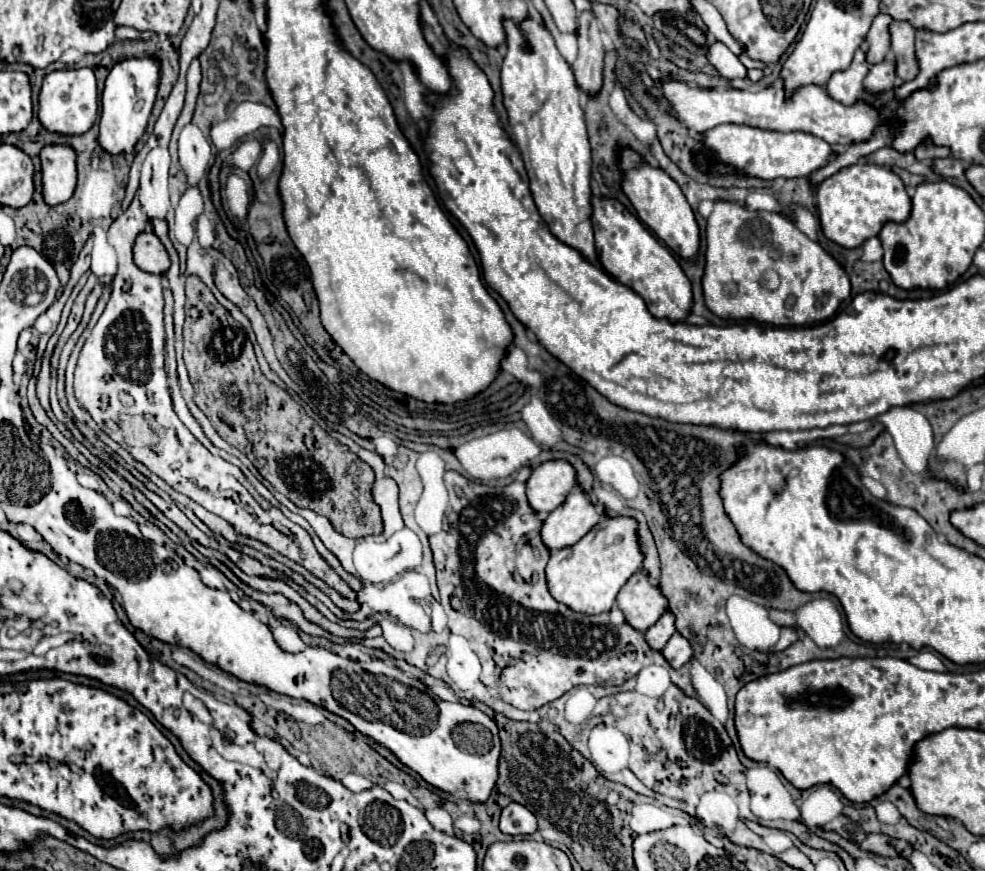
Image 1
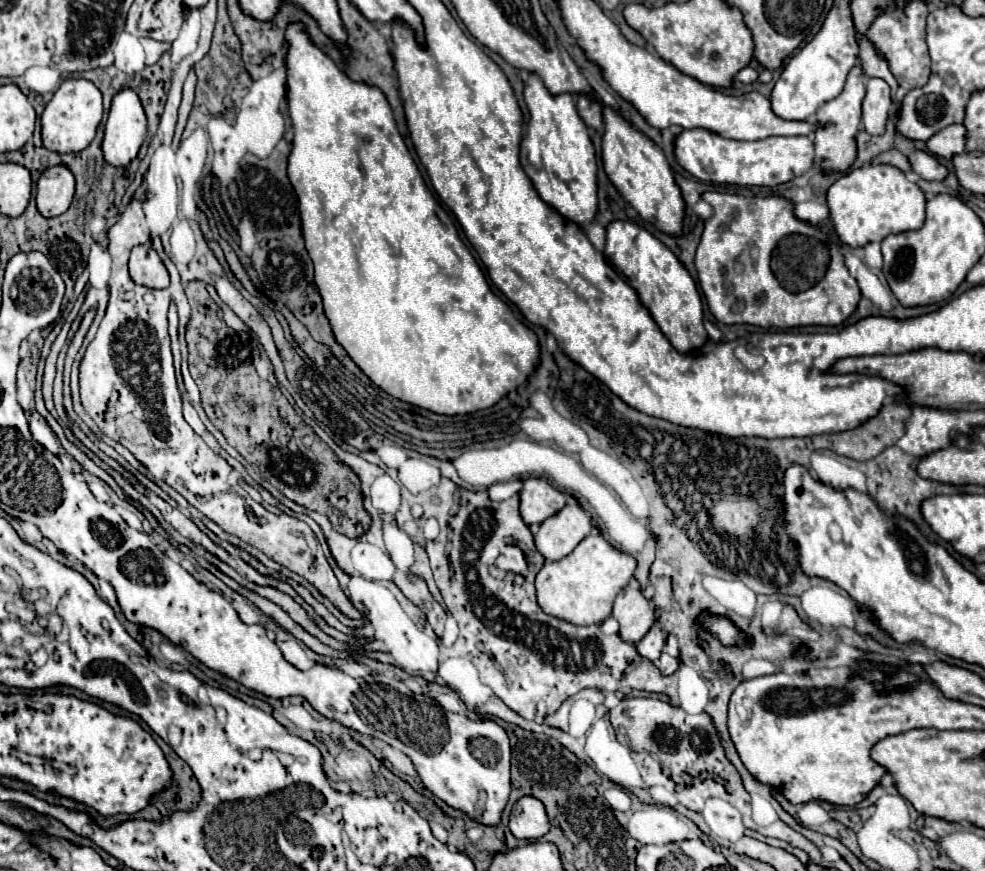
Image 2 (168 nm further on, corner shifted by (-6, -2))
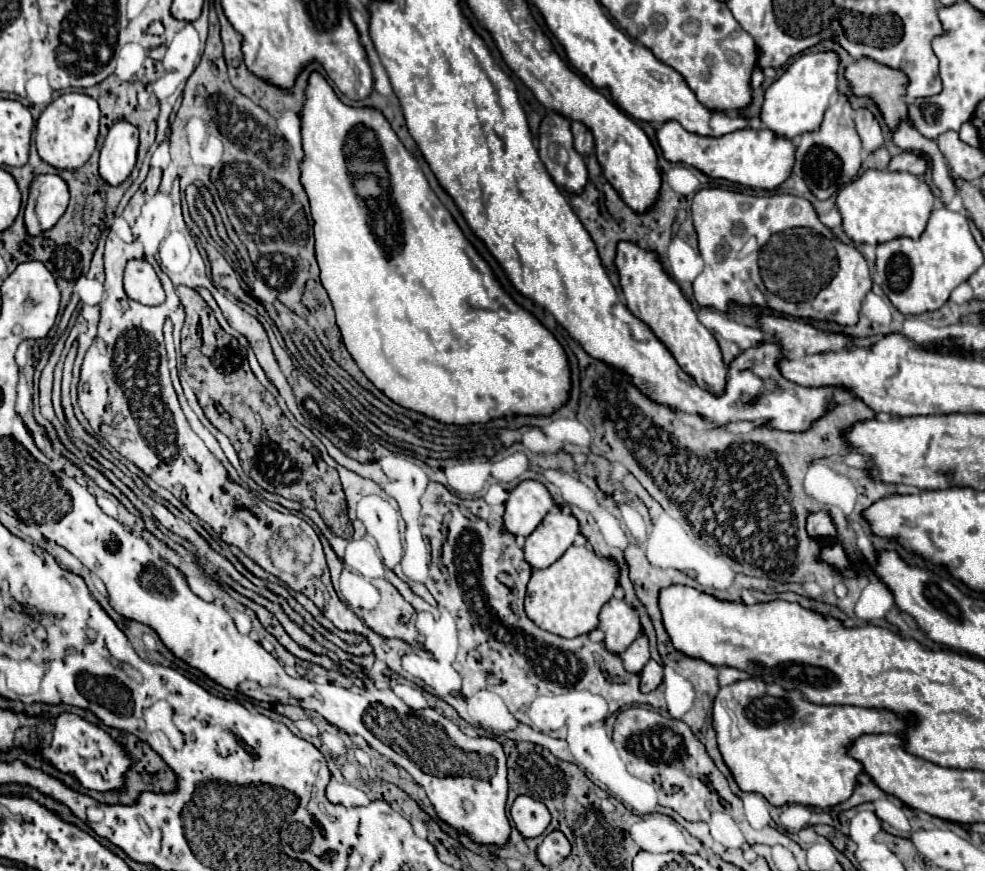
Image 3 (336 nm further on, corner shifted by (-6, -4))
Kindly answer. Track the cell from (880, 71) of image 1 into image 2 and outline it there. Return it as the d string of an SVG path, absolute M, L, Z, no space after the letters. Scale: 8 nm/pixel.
M882 78L866 80L866 98L862 102L862 120L868 134L882 134L892 106L890 86Z

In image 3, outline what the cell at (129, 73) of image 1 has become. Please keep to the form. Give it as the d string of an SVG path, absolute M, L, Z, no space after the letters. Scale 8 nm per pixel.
M116 122L100 150L100 176L110 184L122 184L136 164L138 130L128 122Z

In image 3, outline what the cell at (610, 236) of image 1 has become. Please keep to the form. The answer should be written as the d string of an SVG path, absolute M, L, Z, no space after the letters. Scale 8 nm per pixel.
M620 242L616 266L628 310L636 314L636 318L640 318L656 334L656 338L664 342L664 346L668 346L680 368L686 374L692 374L700 388L708 390L710 394L720 394L720 390L724 390L724 382L728 380L728 368L722 362L720 346L716 338L698 322L690 302L682 294L680 286L664 272L660 260L652 252L642 250L632 242Z

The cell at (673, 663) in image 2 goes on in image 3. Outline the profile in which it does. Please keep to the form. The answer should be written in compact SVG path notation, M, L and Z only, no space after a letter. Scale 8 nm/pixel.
M654 660L646 662L644 670L640 672L640 692L646 694L646 692L652 692L654 688L658 688L662 682L662 676L664 676L662 666L658 666Z

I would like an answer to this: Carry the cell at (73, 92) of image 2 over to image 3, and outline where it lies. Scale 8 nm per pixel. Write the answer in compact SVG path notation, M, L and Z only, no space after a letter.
M62 94L56 98L36 122L36 150L40 158L58 170L78 170L88 162L96 148L100 124L98 102L86 94Z

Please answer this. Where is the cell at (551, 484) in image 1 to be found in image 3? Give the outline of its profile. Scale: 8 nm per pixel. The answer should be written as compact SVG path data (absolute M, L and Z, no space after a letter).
M524 480L508 492L504 506L504 530L514 536L528 536L554 508L554 502L540 482Z

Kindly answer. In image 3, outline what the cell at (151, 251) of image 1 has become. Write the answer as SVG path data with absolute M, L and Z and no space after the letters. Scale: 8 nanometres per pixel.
M130 260L124 270L124 290L128 298L144 304L158 306L164 302L162 284L154 272L154 268L144 260Z

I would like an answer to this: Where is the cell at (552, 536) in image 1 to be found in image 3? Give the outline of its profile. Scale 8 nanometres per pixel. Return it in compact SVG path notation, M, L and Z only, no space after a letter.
M552 508L540 526L526 538L524 560L532 570L542 570L554 564L578 536L578 522L566 510Z

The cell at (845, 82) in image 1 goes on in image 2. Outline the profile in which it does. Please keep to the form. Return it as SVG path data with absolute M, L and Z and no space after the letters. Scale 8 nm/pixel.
M854 66L848 74L844 90L830 102L822 104L818 108L816 120L824 124L824 128L818 128L814 134L814 148L816 148L816 158L814 158L814 168L824 170L824 172L844 172L856 158L856 144L854 144L854 134L858 132L860 118L862 118L862 101L866 94L866 84L864 84L864 72L860 66Z

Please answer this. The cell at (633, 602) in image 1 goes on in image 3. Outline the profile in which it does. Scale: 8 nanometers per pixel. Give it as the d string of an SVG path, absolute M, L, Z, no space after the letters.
M608 600L600 610L598 628L604 632L604 646L612 654L622 654L642 632L638 614L624 600Z

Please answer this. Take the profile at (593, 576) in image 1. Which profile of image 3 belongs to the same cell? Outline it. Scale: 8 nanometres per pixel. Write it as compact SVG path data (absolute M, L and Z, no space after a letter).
M570 546L552 566L532 572L524 600L526 614L536 626L562 638L588 634L598 626L598 612L612 598L618 574L612 560L600 558L588 546Z

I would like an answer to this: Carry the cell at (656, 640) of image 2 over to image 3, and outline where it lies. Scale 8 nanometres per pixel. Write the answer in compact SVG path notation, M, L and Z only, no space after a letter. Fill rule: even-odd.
M640 634L626 650L626 656L620 654L622 664L628 672L632 674L640 674L640 670L644 668L644 664L650 660L650 652L648 652L648 638L644 634ZM626 658L626 662L624 662Z

